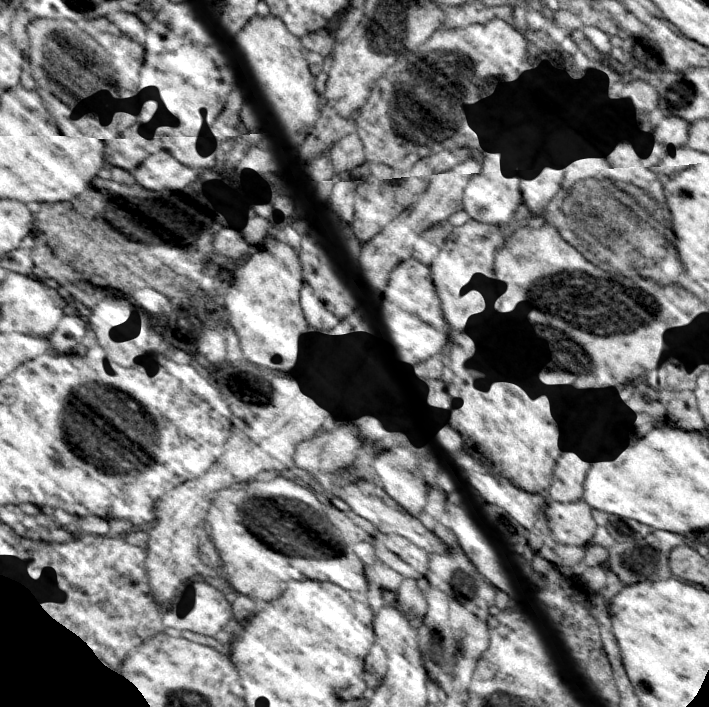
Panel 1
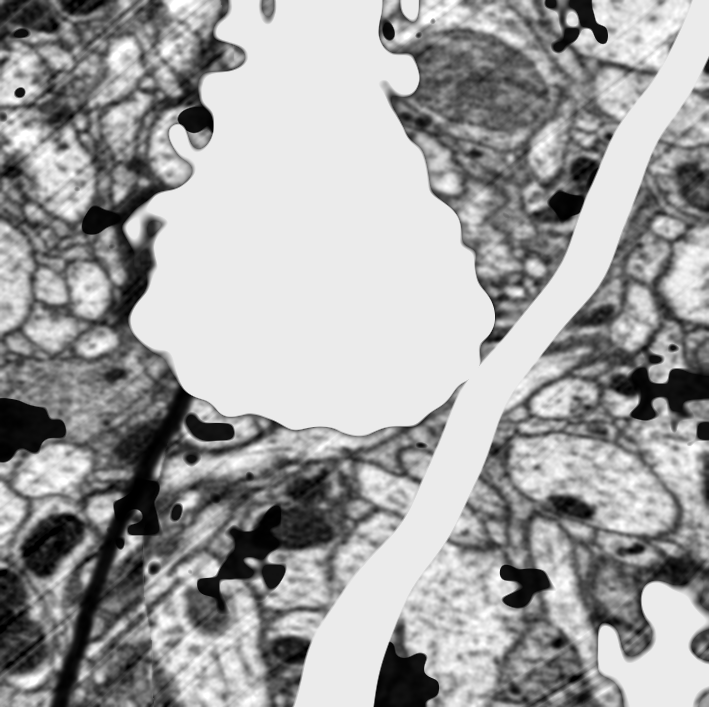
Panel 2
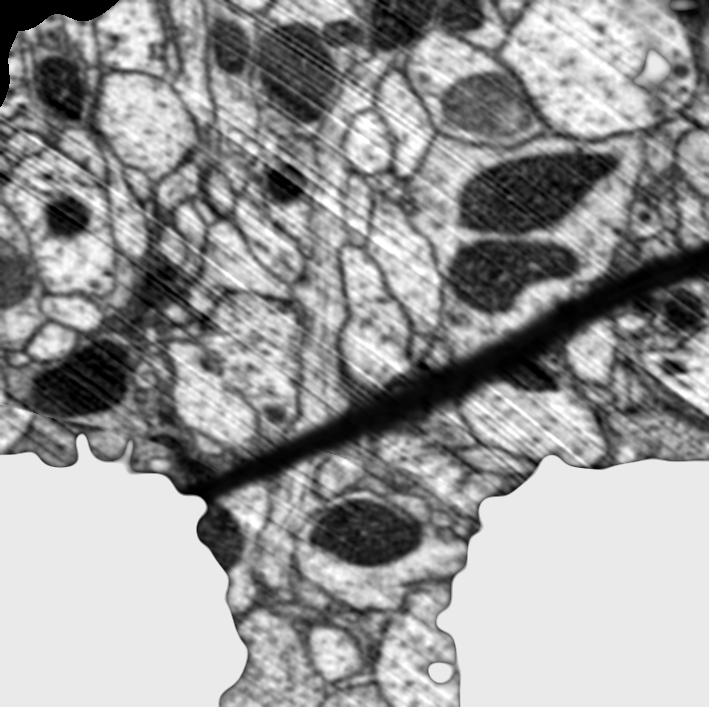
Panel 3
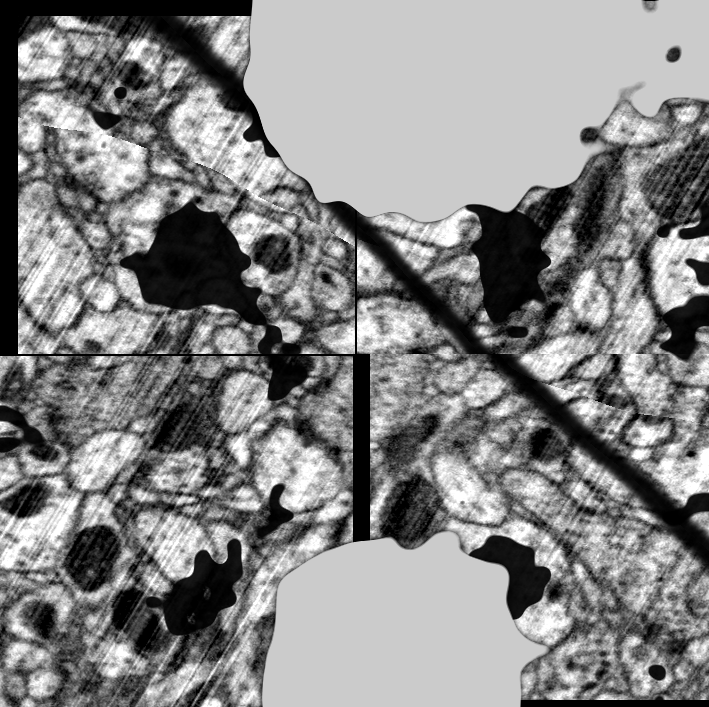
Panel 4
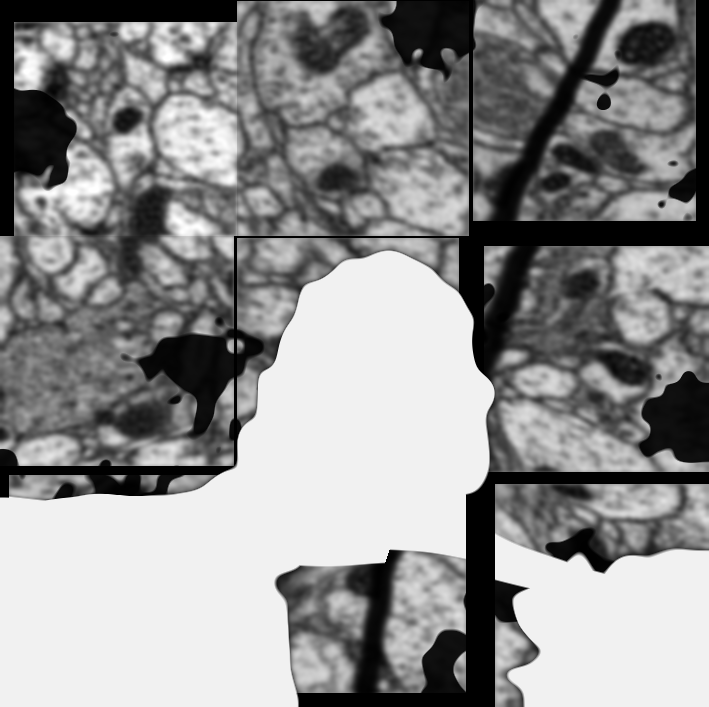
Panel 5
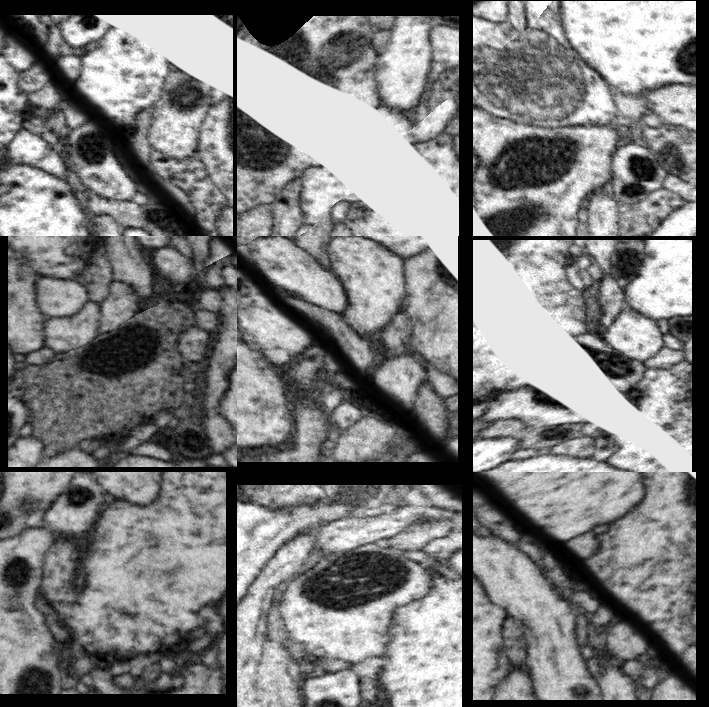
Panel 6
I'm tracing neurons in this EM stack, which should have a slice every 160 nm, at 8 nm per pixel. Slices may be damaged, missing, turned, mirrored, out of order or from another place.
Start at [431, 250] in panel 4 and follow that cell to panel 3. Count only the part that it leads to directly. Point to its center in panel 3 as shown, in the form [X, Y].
[373, 348]

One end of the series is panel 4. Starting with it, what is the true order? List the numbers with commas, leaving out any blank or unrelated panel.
4, 2, 5, 6, 1, 3

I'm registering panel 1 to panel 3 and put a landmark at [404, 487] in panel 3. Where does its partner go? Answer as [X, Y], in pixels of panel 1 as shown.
[345, 510]

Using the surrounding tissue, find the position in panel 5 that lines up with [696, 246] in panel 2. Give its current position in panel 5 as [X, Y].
[636, 209]

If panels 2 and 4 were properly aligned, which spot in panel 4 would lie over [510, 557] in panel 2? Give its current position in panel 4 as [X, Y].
[555, 547]

